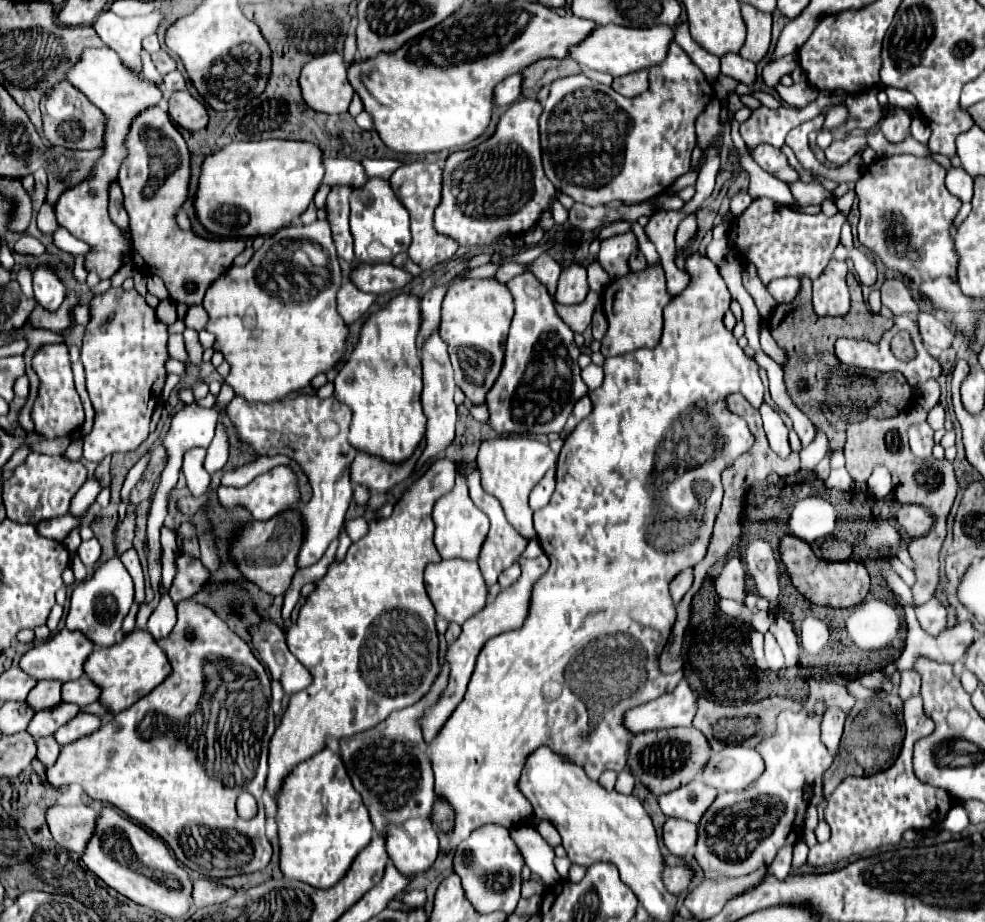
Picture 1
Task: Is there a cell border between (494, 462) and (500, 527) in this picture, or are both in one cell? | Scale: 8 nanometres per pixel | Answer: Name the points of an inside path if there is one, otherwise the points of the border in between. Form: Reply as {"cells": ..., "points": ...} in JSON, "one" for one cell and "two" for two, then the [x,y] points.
{"cells":"two","points":[[476,469],[479,469],[483,490],[499,500],[511,526],[514,526],[515,530],[518,530],[522,535],[526,535],[530,540]]}

